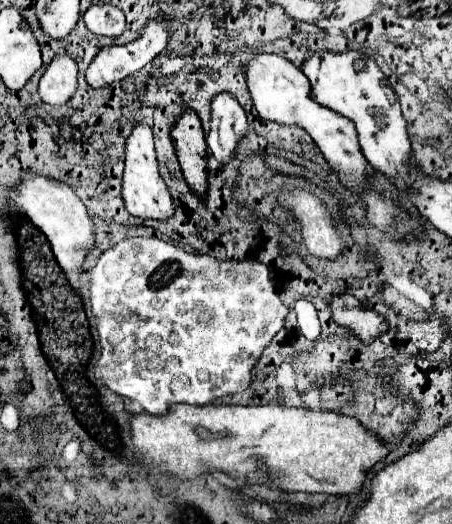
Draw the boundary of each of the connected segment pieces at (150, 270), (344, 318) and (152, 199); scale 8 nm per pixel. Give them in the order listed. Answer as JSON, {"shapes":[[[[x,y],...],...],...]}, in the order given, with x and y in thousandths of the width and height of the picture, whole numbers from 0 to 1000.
{"shapes":[[[[277,454],[259,462],[250,473],[223,485],[206,515],[197,519],[197,565],[201,565],[201,588],[215,611],[215,630],[223,641],[223,679],[210,698],[210,718],[250,748],[259,748],[272,760],[285,763],[308,763],[316,782],[325,790],[365,790],[369,779],[387,767],[409,767],[409,771],[462,771],[476,760],[515,752],[515,748],[538,748],[555,733],[555,706],[564,691],[573,687],[582,664],[595,656],[595,649],[626,626],[626,611],[639,595],[635,584],[617,573],[608,538],[600,531],[600,519],[586,504],[564,500],[564,496],[533,496],[533,500],[507,500],[507,496],[480,496],[471,489],[431,489],[418,485],[374,462],[361,462],[352,454]]],[[[737,565],[728,580],[737,588],[737,611],[750,622],[781,630],[781,637],[790,637],[803,653],[821,653],[830,641],[856,630],[852,607],[830,599],[825,592],[808,592],[785,565]]],[[[299,237],[281,271],[277,271],[277,332],[272,332],[272,382],[277,397],[308,416],[374,416],[383,412],[383,385],[374,363],[352,336],[343,282],[338,282],[338,252],[325,237]]]]}

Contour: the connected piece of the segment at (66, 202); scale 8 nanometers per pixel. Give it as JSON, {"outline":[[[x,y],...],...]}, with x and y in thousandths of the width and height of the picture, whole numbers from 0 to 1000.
{"outline":[[[60,328],[51,344],[20,355],[20,374],[51,401],[51,408],[104,450],[139,519],[170,519],[188,496],[188,485],[206,473],[210,450],[192,397],[166,374],[166,366],[131,344],[82,336],[82,328]]]}

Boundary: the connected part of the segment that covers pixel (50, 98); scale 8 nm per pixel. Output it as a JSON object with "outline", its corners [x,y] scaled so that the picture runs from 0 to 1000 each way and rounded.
{"outline":[[[126,103],[86,156],[86,179],[108,198],[144,198],[170,172],[170,118],[148,103]]]}

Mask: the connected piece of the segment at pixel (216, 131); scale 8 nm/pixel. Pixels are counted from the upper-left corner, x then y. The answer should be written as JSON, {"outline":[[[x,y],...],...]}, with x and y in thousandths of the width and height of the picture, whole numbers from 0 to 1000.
{"outline":[[[485,176],[467,191],[467,248],[458,256],[458,282],[467,294],[493,313],[507,309],[546,244],[546,221],[524,187],[507,176]]]}

